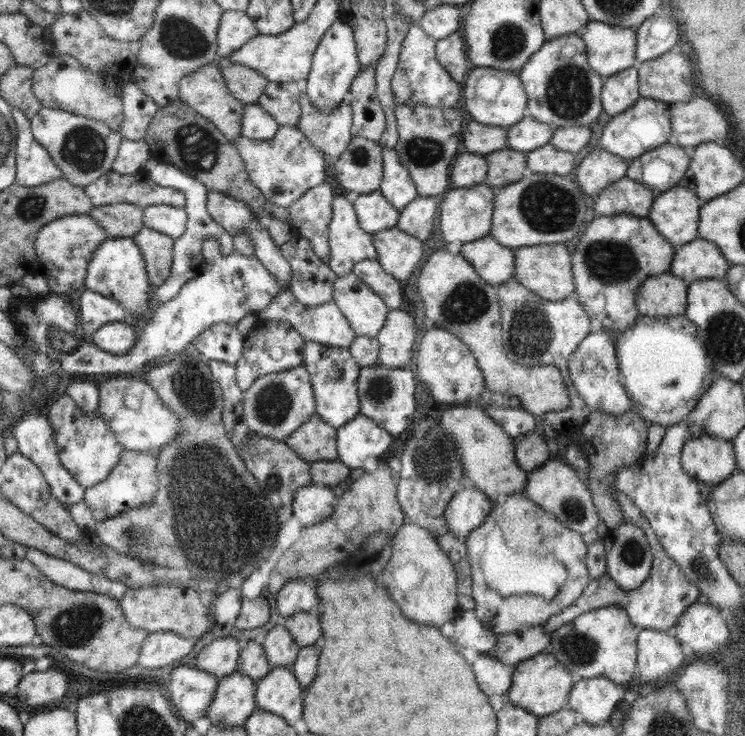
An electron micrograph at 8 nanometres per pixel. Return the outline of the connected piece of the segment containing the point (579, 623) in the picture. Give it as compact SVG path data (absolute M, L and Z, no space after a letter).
M610 605L578 615L572 622L566 623L558 630L550 634L550 644L547 651L562 662L564 668L572 676L573 682L603 677L618 685L626 686L630 680L634 679L634 674L638 676L637 666L637 636L640 628L630 622L627 612L616 605Z

